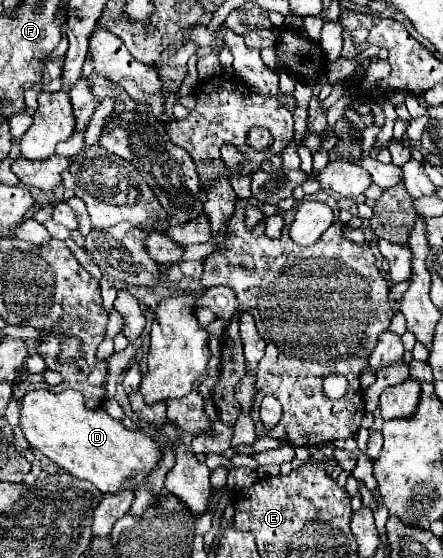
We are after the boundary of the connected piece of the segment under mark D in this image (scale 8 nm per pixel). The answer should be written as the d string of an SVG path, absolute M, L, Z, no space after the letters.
M29 391L19 401L19 407L21 429L31 449L49 457L69 475L91 481L101 493L119 491L123 479L127 477L135 477L137 485L143 485L147 473L161 457L159 445L149 435L123 427L123 423L109 417L103 407L89 409L79 391Z

